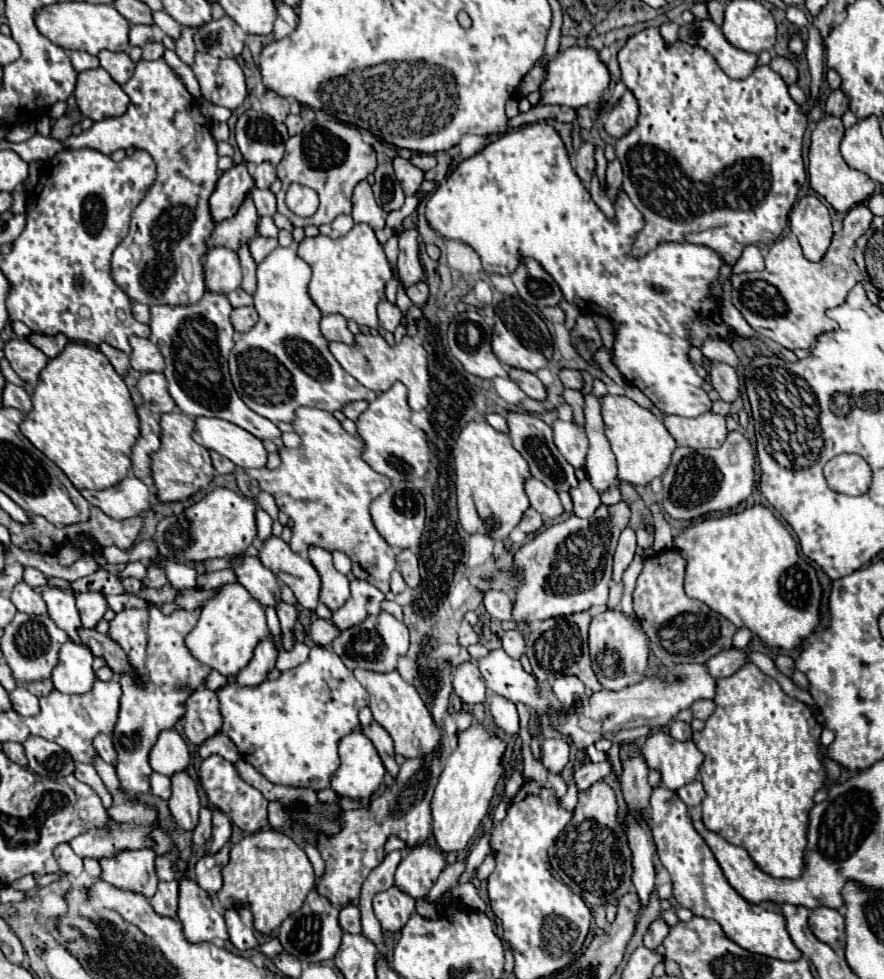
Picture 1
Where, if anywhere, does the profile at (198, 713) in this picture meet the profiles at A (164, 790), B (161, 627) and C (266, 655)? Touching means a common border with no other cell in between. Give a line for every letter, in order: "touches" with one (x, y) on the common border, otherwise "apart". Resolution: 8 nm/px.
A: apart
B: touches (187, 699)
C: apart

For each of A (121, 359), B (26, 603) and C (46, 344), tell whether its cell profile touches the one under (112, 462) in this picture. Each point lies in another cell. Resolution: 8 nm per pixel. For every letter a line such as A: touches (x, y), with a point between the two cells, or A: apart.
A: touches (109, 362)
B: apart
C: touches (60, 351)

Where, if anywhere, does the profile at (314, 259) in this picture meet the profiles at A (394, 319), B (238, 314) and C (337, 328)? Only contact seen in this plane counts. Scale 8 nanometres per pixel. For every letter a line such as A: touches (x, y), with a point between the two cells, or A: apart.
A: touches (377, 311)
B: apart
C: touches (334, 313)

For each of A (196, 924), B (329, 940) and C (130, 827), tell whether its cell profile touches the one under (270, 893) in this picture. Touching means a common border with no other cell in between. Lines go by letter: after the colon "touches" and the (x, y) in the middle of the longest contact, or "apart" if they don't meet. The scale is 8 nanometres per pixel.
A: touches (217, 908)
B: touches (293, 912)
C: apart

